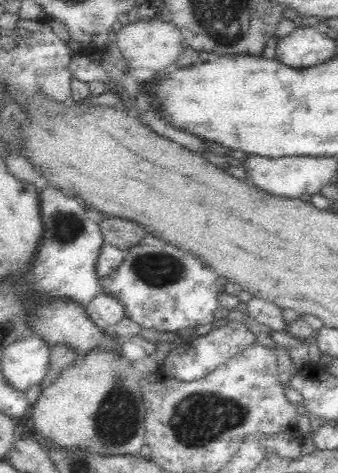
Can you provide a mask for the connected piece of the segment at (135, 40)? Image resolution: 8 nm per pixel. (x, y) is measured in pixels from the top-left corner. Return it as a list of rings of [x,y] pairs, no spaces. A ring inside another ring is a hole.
[[[159,17],[141,19],[135,23],[123,25],[115,37],[117,37],[117,47],[123,53],[127,67],[137,73],[159,73],[165,67],[177,65],[177,57],[183,49],[183,33],[179,31],[179,27],[175,27],[173,23],[161,21]]]

